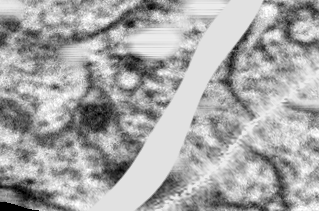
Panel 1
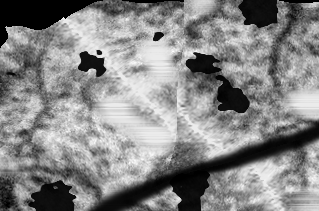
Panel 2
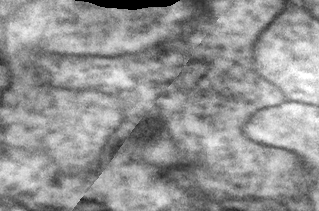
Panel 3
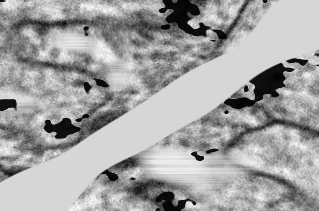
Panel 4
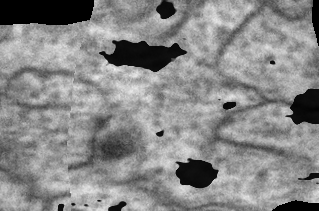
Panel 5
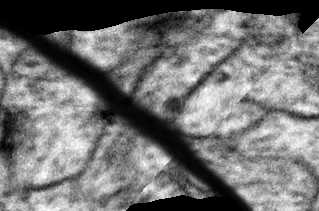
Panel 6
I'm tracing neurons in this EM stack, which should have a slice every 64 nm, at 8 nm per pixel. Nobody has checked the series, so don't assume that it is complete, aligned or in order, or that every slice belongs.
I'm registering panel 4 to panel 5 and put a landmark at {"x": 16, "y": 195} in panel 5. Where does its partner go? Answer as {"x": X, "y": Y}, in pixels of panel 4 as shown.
{"x": 9, "y": 147}

